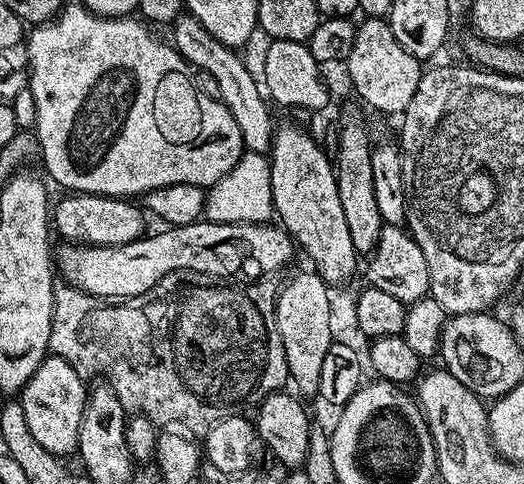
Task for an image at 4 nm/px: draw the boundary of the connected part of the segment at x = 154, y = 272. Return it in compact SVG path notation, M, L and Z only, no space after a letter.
M199 220L188 226L166 228L163 234L143 236L124 246L83 246L81 244L62 244L56 250L56 270L62 274L78 290L91 295L97 295L105 300L134 300L137 294L146 294L161 278L169 276L173 270L185 272L208 272L212 276L219 273L243 275L250 269L252 260L260 260L266 273L278 270L296 251L296 243L281 225L278 224L243 224L241 222L211 222Z

